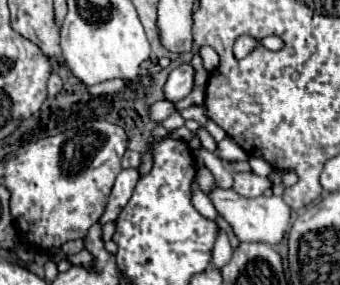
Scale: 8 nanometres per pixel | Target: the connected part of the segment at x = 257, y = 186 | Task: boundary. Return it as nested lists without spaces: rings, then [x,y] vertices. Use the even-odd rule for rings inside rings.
[[[252,171],[236,173],[234,175],[234,185],[232,185],[232,189],[236,193],[240,193],[242,197],[260,197],[270,187],[272,187],[270,177],[260,177]]]

